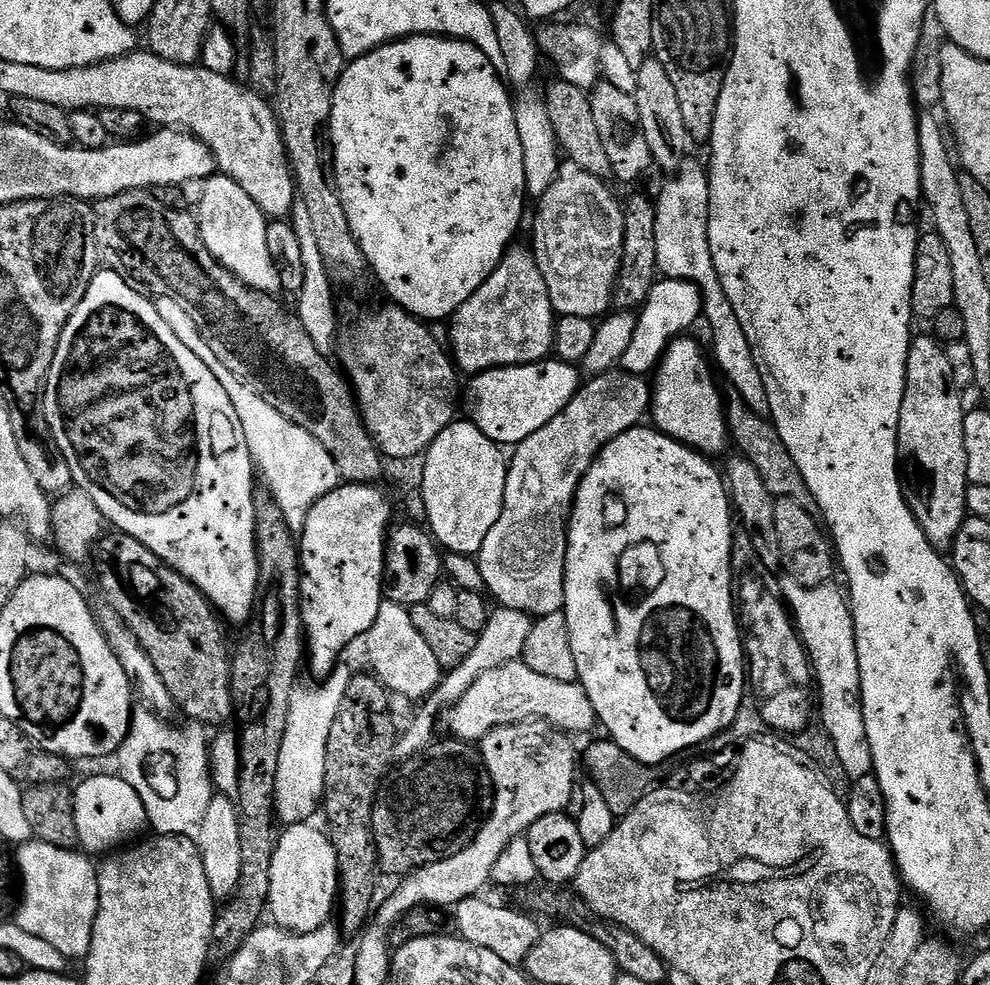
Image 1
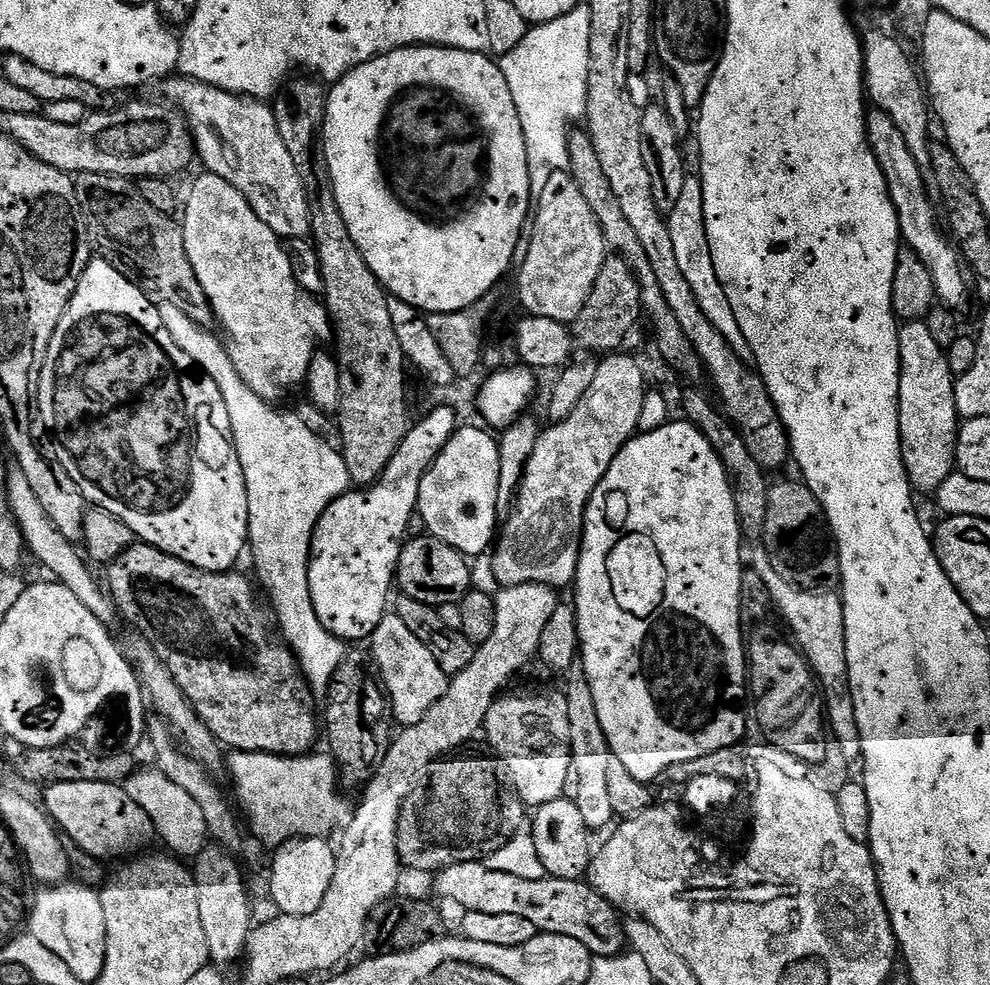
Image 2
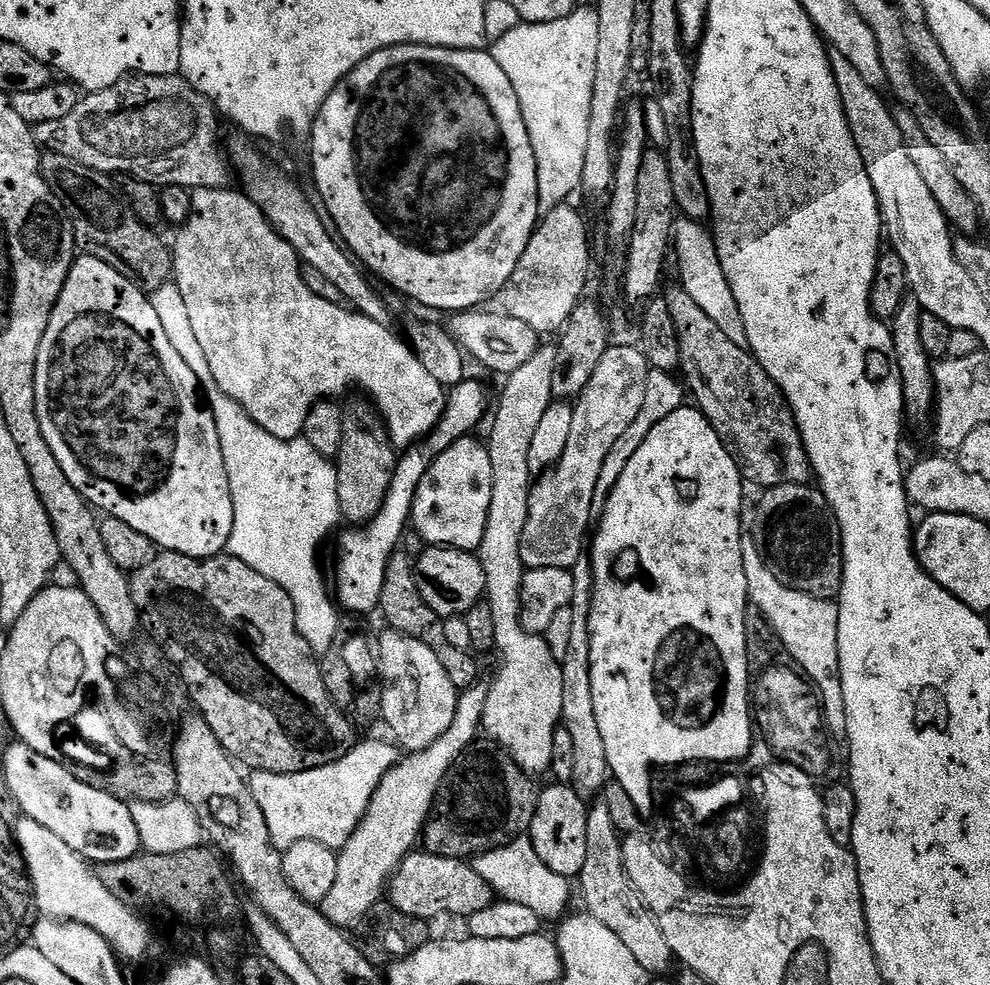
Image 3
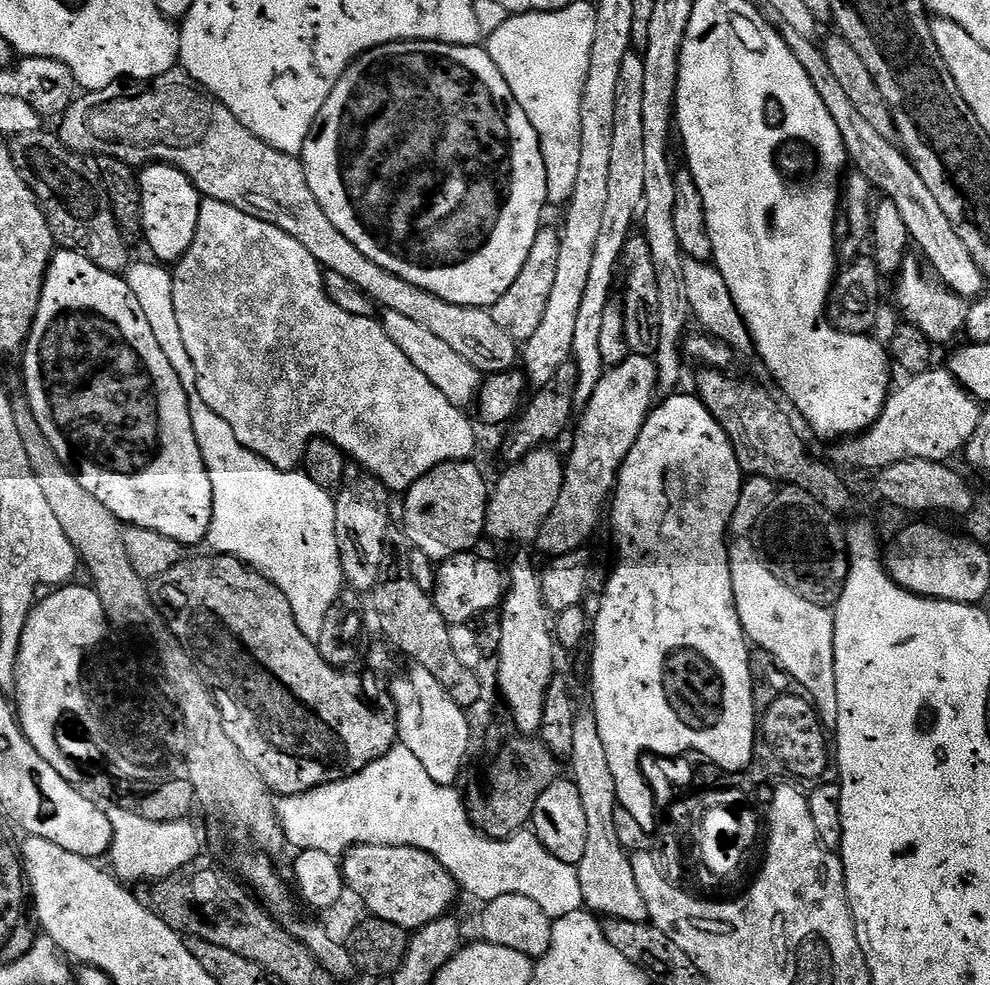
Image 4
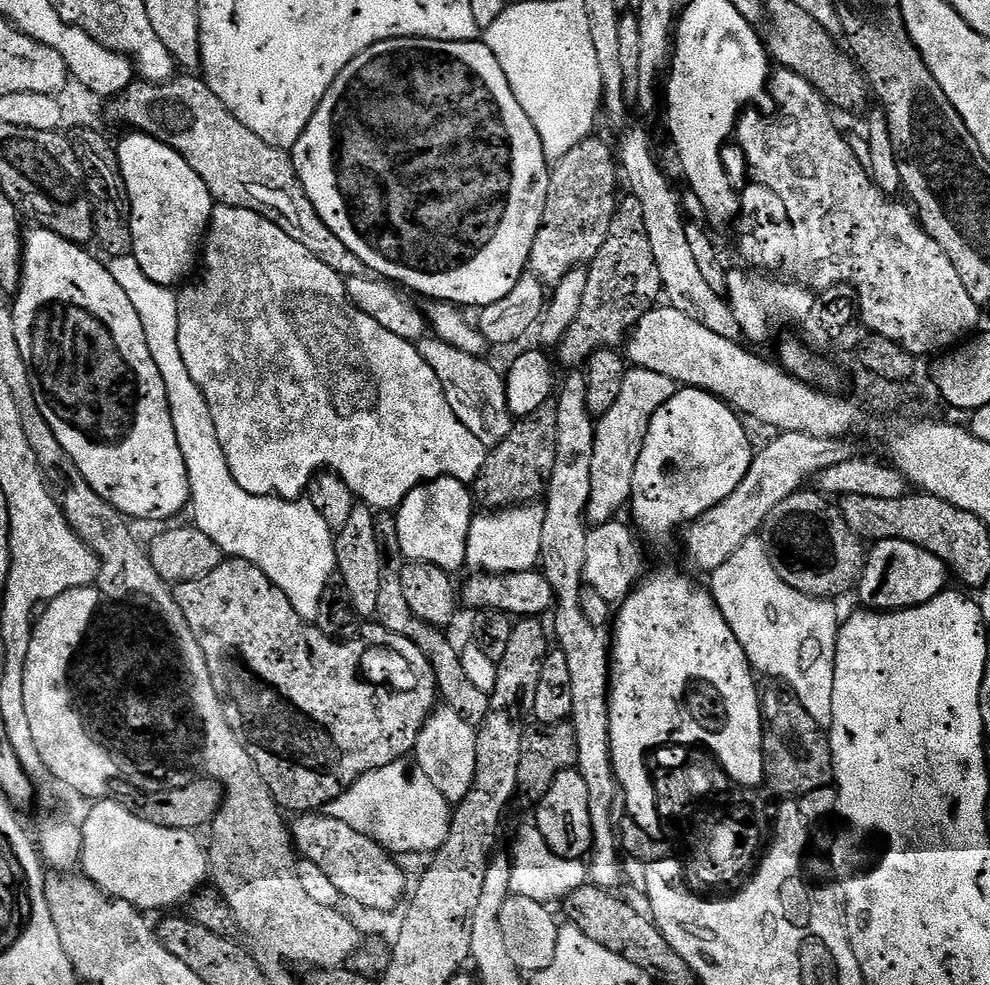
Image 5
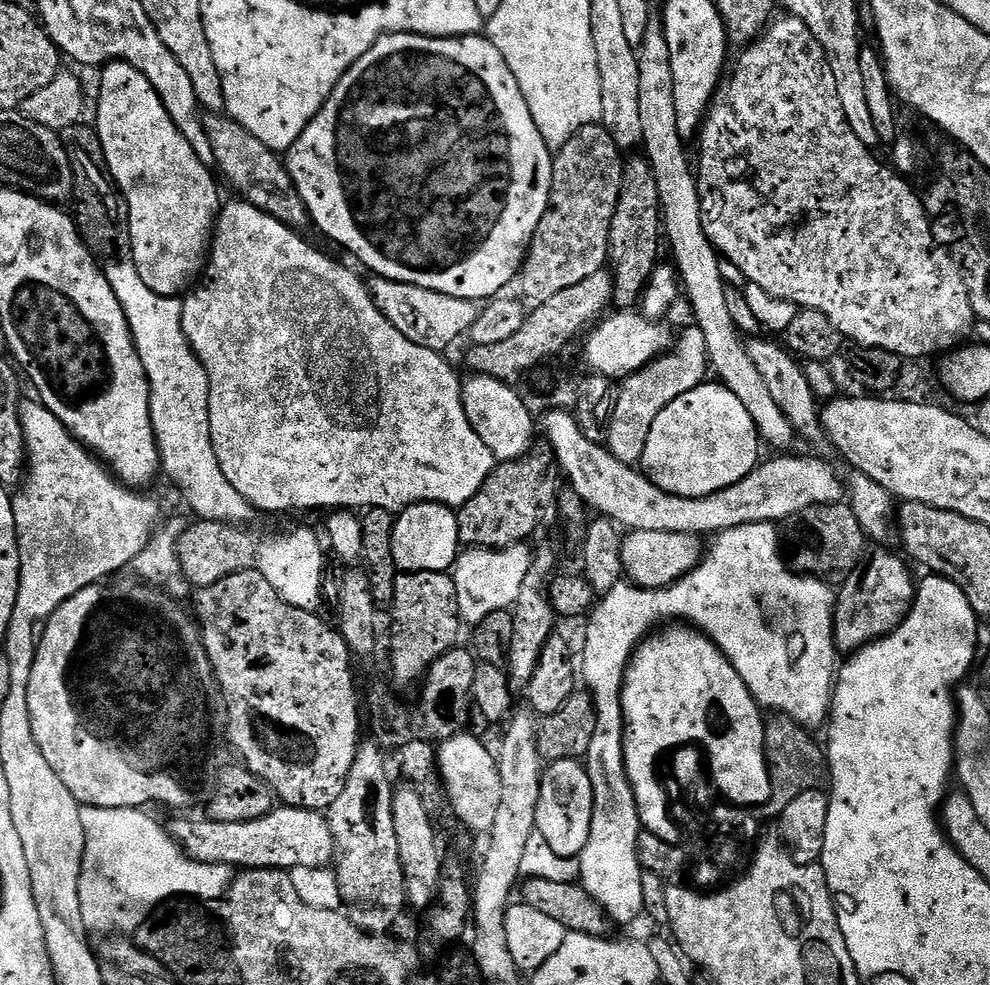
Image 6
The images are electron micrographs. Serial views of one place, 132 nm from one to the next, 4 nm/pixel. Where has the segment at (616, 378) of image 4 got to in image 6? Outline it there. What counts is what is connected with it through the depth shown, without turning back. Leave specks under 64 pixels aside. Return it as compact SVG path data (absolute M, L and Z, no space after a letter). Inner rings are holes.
M691 322L685 323L678 344L669 352L653 355L640 375L635 376L632 383L619 393L618 403L614 408L615 455L625 465L639 465L640 459L646 454L646 446L650 446L650 434L654 434L654 426L658 426L658 422L662 422L662 418L674 406L686 402L699 392L709 391L713 384L714 370L710 370L706 346L702 346L702 338L696 327Z

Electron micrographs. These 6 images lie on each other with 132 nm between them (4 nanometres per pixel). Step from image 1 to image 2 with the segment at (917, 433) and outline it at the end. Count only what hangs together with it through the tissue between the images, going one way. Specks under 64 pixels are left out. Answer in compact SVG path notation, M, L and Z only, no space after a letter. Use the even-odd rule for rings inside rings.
M924 320L899 325L900 351L900 445L908 480L917 493L935 494L957 471L956 434L962 417L956 412L956 380L950 370L948 353L934 342Z

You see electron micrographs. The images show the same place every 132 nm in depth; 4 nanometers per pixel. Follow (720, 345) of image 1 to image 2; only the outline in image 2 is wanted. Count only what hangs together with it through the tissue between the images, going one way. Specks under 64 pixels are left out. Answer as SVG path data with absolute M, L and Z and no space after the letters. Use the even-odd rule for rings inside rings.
M692 174L685 179L682 186L682 198L678 198L678 206L667 213L670 238L674 241L674 255L678 258L678 267L694 289L694 298L698 298L698 306L702 306L706 318L714 322L714 330L722 334L729 346L738 354L738 358L751 361L753 359L750 346L746 342L746 334L738 326L738 318L730 306L730 298L726 298L726 290L722 282L718 282L718 274L714 274L714 258L710 254L710 242L706 234L706 218L704 217L704 195L699 175Z

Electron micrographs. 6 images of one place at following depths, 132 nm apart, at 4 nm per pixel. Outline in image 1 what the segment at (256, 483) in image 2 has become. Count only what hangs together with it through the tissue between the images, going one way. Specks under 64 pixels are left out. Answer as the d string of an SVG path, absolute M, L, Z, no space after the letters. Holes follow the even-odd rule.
M157 296L154 303L166 326L170 326L170 330L178 334L179 340L185 346L190 346L190 350L194 350L194 354L198 354L198 358L202 358L206 366L210 366L214 378L222 382L222 390L226 390L226 395L234 405L238 422L242 422L242 434L246 434L246 446L252 455L255 471L259 479L260 476L264 479L263 487L274 498L274 502L278 502L284 520L292 527L293 532L303 532L306 518L317 500L333 492L341 483L340 471L338 466L334 466L334 458L326 454L318 438L306 434L302 426L282 418L282 414L278 414L278 410L274 410L274 406L266 402L266 398L262 398L240 377L226 370L226 365L218 358L208 339L201 334L197 317L185 305L169 296ZM341 662L323 682L317 683L320 684L317 688L298 686L292 691L276 779L276 810L285 825L311 821L311 816L321 807L326 782L326 742L330 742L330 726L338 718L338 710L346 698L346 686L350 686L353 675L354 669Z

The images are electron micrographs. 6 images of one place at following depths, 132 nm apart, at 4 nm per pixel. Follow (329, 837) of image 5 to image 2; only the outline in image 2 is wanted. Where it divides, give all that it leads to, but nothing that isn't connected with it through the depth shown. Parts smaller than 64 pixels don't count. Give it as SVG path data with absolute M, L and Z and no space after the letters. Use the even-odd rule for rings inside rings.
M475 860L443 868L435 873L434 880L437 894L444 900L453 900L464 912L521 916L534 925L537 933L562 934L582 942L596 958L618 956L625 951L621 913L583 879L567 880L547 874L540 880L518 878L514 874L502 874L502 870L490 870L487 863Z

